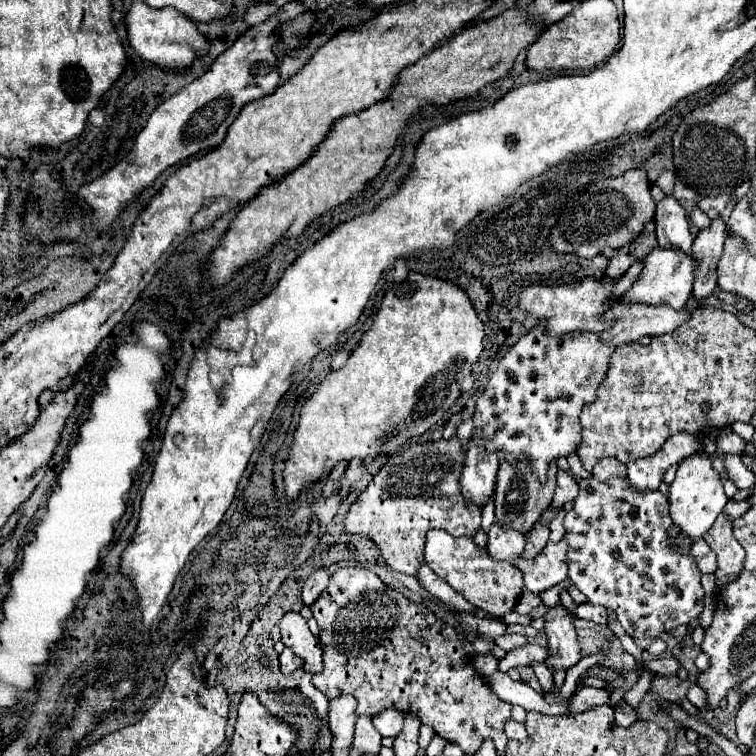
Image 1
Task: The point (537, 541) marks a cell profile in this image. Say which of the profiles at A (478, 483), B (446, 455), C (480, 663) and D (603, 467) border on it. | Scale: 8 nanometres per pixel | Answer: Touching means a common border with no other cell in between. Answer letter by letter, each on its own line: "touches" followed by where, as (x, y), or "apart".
A: apart
B: apart
C: apart
D: apart

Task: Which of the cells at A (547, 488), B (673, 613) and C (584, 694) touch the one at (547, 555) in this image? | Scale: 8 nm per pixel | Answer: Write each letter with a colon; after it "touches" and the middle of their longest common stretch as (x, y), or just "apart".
A: apart
B: touches (565, 558)
C: apart

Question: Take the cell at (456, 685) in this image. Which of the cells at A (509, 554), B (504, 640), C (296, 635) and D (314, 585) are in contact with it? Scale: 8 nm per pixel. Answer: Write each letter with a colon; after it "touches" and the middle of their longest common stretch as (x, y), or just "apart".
A: apart
B: apart
C: touches (322, 656)
D: touches (323, 591)

